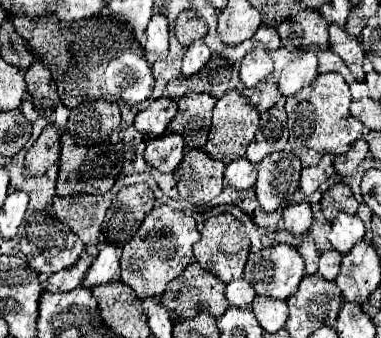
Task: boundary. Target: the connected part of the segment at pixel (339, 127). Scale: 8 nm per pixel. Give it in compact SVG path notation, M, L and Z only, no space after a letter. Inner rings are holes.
M339 73L317 75L313 83L301 89L297 95L287 97L287 119L289 119L289 143L291 151L301 159L303 165L317 165L323 155L343 155L363 135L363 125L349 113L351 91Z

